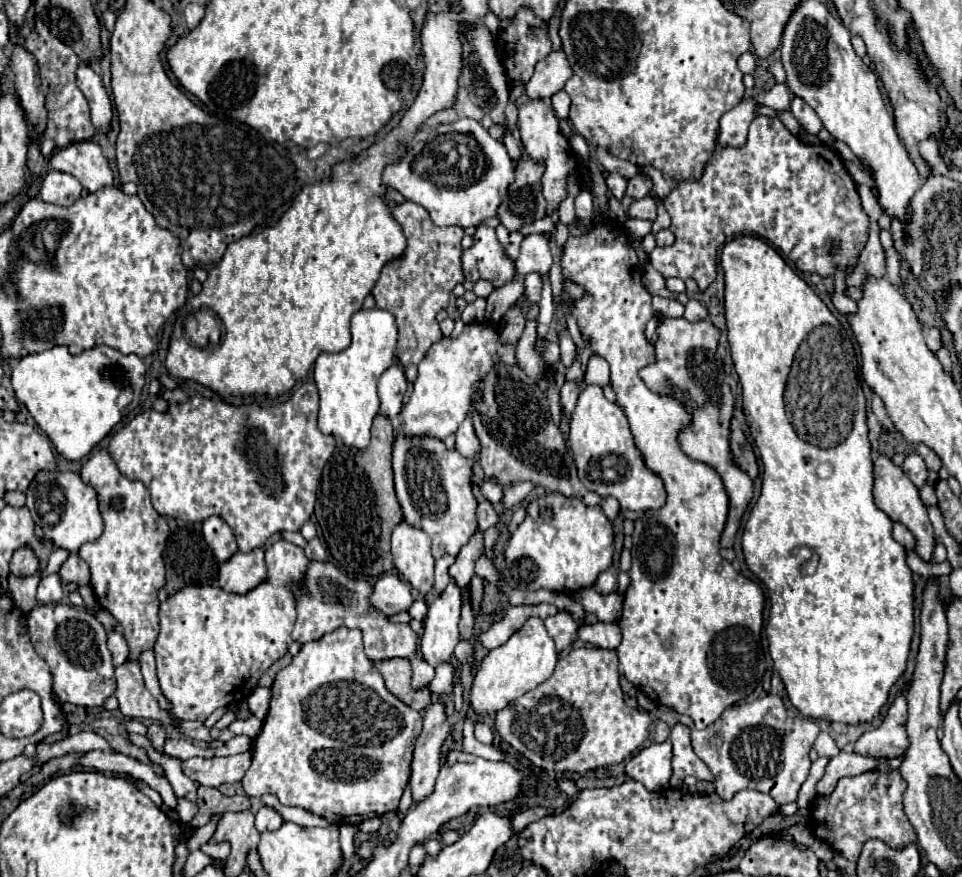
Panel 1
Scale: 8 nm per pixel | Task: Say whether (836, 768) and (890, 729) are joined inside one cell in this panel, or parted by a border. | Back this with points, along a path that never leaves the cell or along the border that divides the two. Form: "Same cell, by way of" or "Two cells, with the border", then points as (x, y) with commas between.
Two cells, with the border (852, 750), (853, 752), (858, 753), (858, 755), (865, 755), (868, 757), (873, 757), (877, 760), (883, 760), (884, 764)

